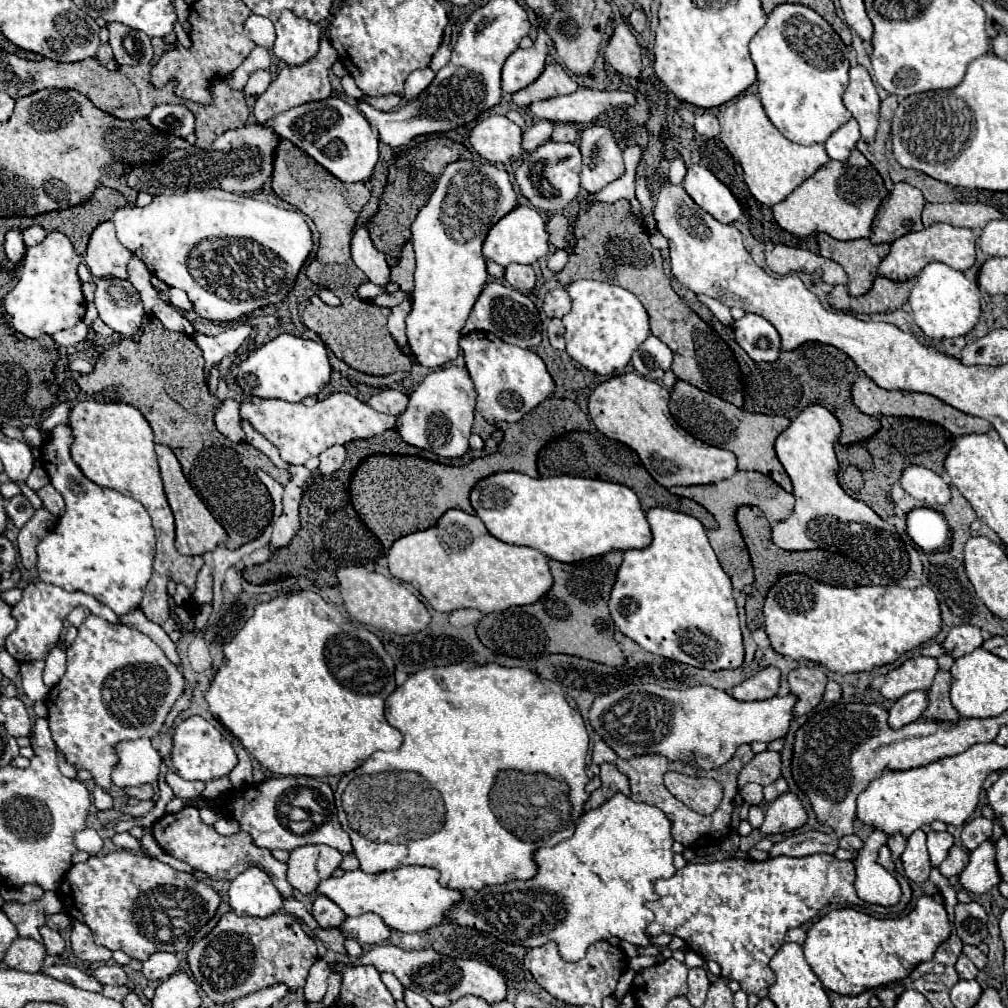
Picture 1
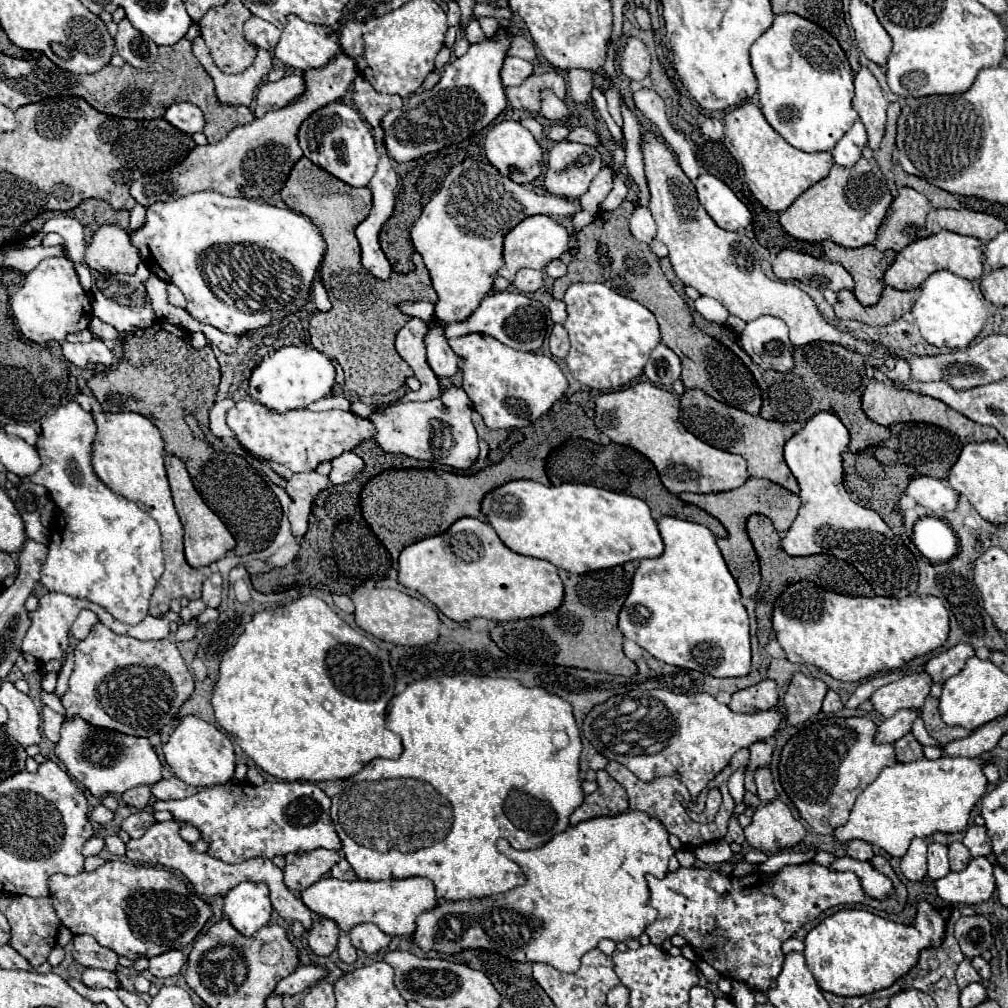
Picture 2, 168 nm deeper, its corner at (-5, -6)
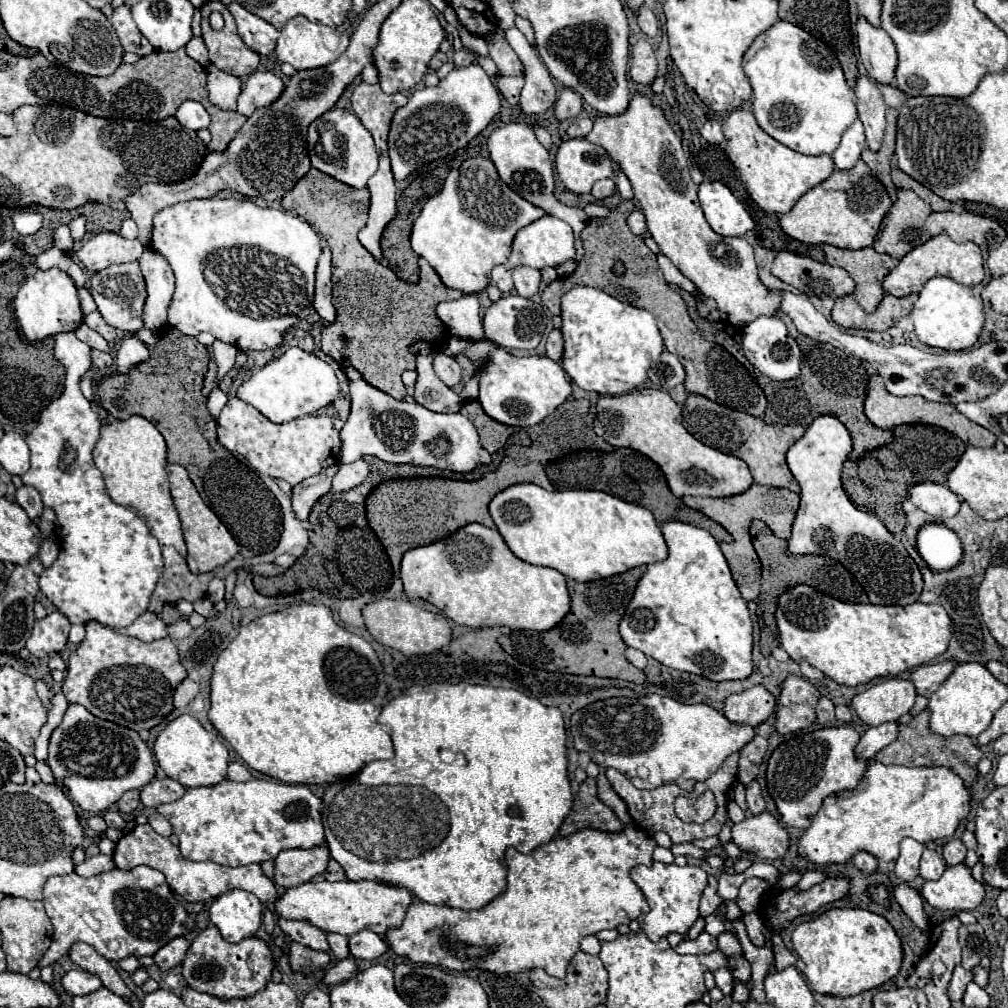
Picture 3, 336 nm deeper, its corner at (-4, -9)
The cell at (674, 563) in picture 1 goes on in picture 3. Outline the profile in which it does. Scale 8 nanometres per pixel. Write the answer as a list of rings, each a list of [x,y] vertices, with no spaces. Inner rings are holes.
[[[681,521],[661,525],[669,557],[647,565],[621,619],[623,641],[655,661],[711,681],[747,679],[753,671],[753,623],[719,543],[709,531]]]

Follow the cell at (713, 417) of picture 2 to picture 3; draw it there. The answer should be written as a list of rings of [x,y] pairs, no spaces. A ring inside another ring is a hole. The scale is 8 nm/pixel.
[[[687,395],[687,401],[683,405],[683,427],[701,443],[721,453],[743,459],[749,465],[755,483],[769,487],[785,487],[789,491],[799,493],[799,483],[795,481],[785,463],[785,453],[797,439],[803,437],[805,429],[801,425],[767,425],[759,417],[717,405],[703,395]]]

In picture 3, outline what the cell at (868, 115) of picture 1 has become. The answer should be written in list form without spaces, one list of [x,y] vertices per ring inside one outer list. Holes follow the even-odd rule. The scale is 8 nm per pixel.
[[[859,77],[855,85],[855,99],[857,99],[857,111],[859,119],[865,125],[865,137],[870,150],[861,153],[861,159],[869,165],[875,161],[875,151],[881,147],[881,141],[885,139],[885,111],[893,109],[883,101],[883,95],[879,87],[869,77]]]

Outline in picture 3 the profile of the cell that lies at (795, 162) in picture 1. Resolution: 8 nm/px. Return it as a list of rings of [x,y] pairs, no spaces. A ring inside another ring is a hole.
[[[733,111],[723,123],[722,130],[727,157],[733,161],[751,199],[767,213],[787,213],[803,193],[807,193],[811,187],[819,185],[833,173],[833,159],[829,155],[807,157],[781,145],[759,127],[751,111]]]

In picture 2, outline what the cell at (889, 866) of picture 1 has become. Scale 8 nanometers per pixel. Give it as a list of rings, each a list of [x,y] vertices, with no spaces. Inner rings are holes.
[[[875,855],[872,864],[894,882],[894,892],[884,900],[872,900],[862,890],[860,878],[854,872],[832,872],[814,862],[786,866],[774,876],[756,872],[734,878],[710,868],[678,868],[664,878],[646,874],[652,894],[650,904],[658,910],[658,918],[646,926],[646,934],[656,946],[662,946],[662,942],[674,934],[680,934],[694,948],[696,956],[706,960],[722,976],[746,982],[752,990],[766,992],[774,986],[782,970],[782,942],[824,910],[838,904],[870,904],[876,912],[902,912],[908,894],[906,886],[882,855]]]

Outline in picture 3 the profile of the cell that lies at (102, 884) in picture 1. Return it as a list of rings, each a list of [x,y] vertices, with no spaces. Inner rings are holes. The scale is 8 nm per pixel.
[[[145,865],[129,871],[115,867],[89,879],[77,873],[49,877],[43,889],[43,903],[55,933],[39,967],[59,961],[75,941],[93,945],[109,961],[121,961],[127,955],[155,955],[169,941],[185,937],[195,929],[195,919],[175,897],[163,873]]]

